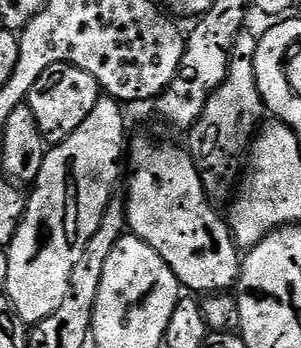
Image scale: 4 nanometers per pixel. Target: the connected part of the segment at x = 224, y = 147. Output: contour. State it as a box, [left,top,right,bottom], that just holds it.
[187,29,267,205]

